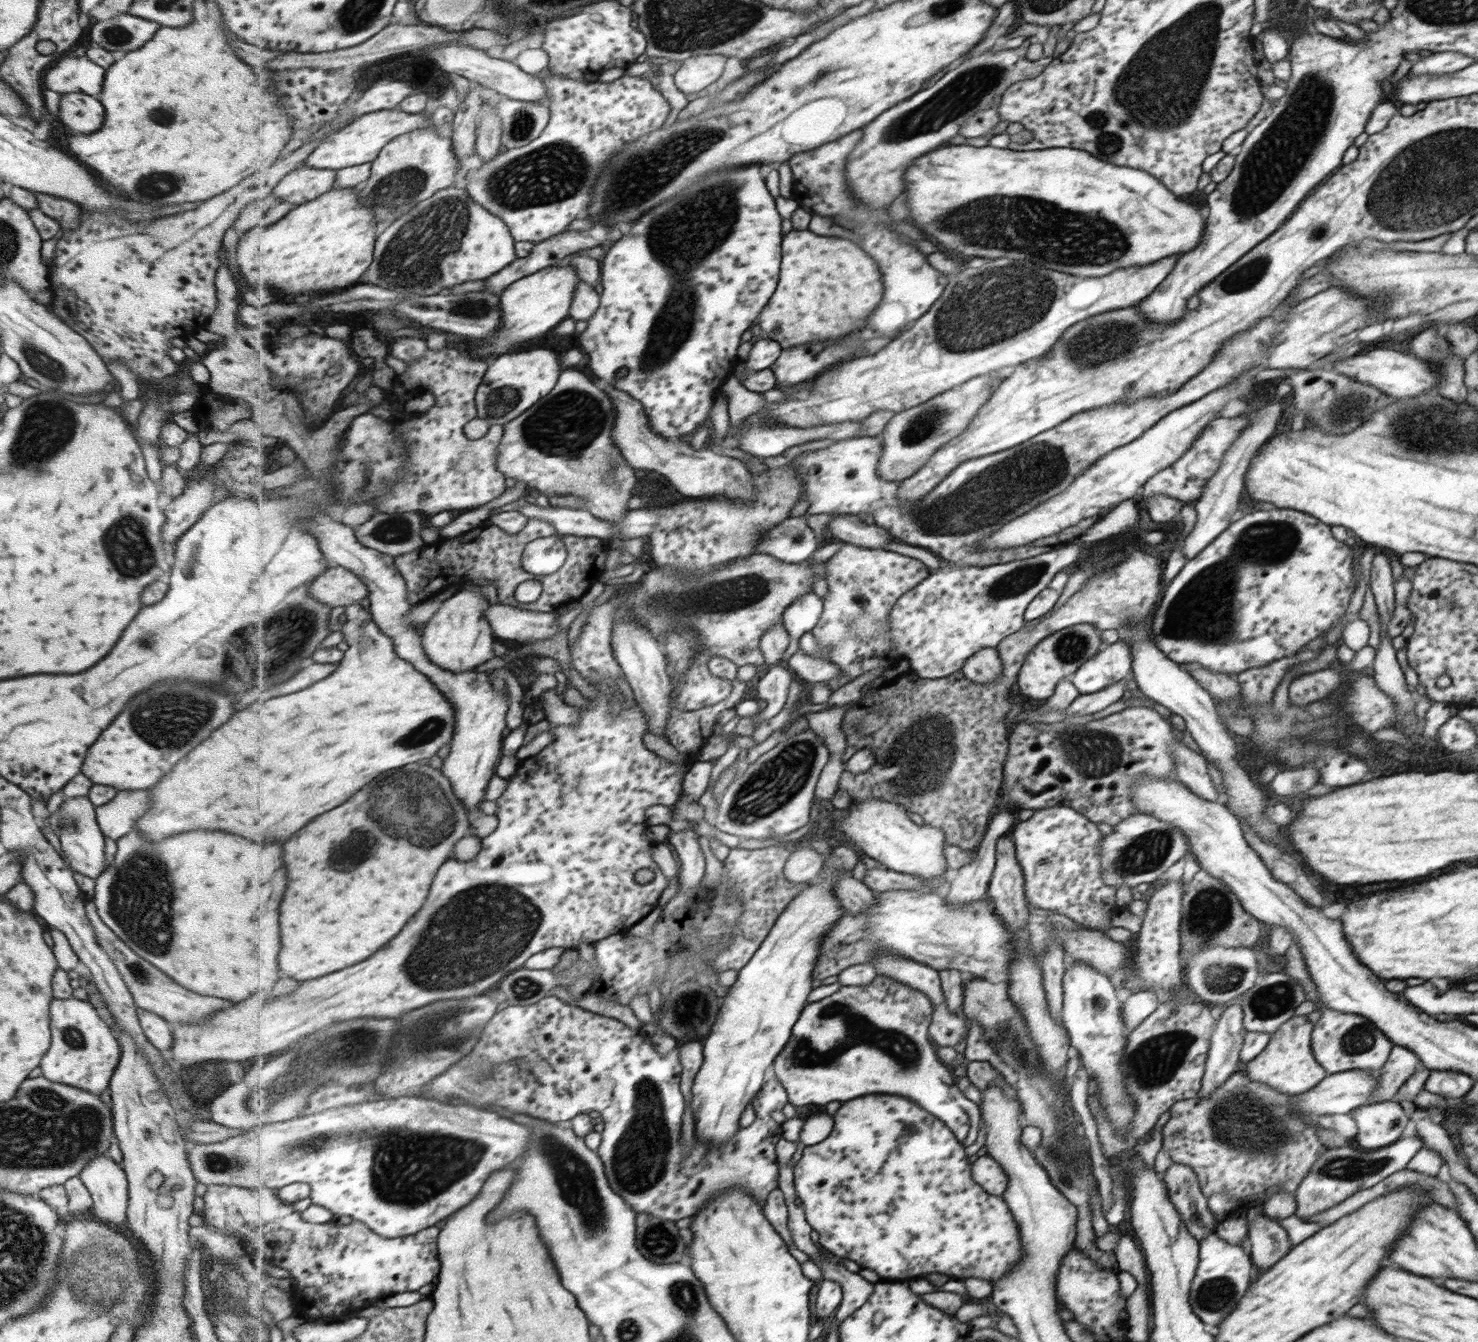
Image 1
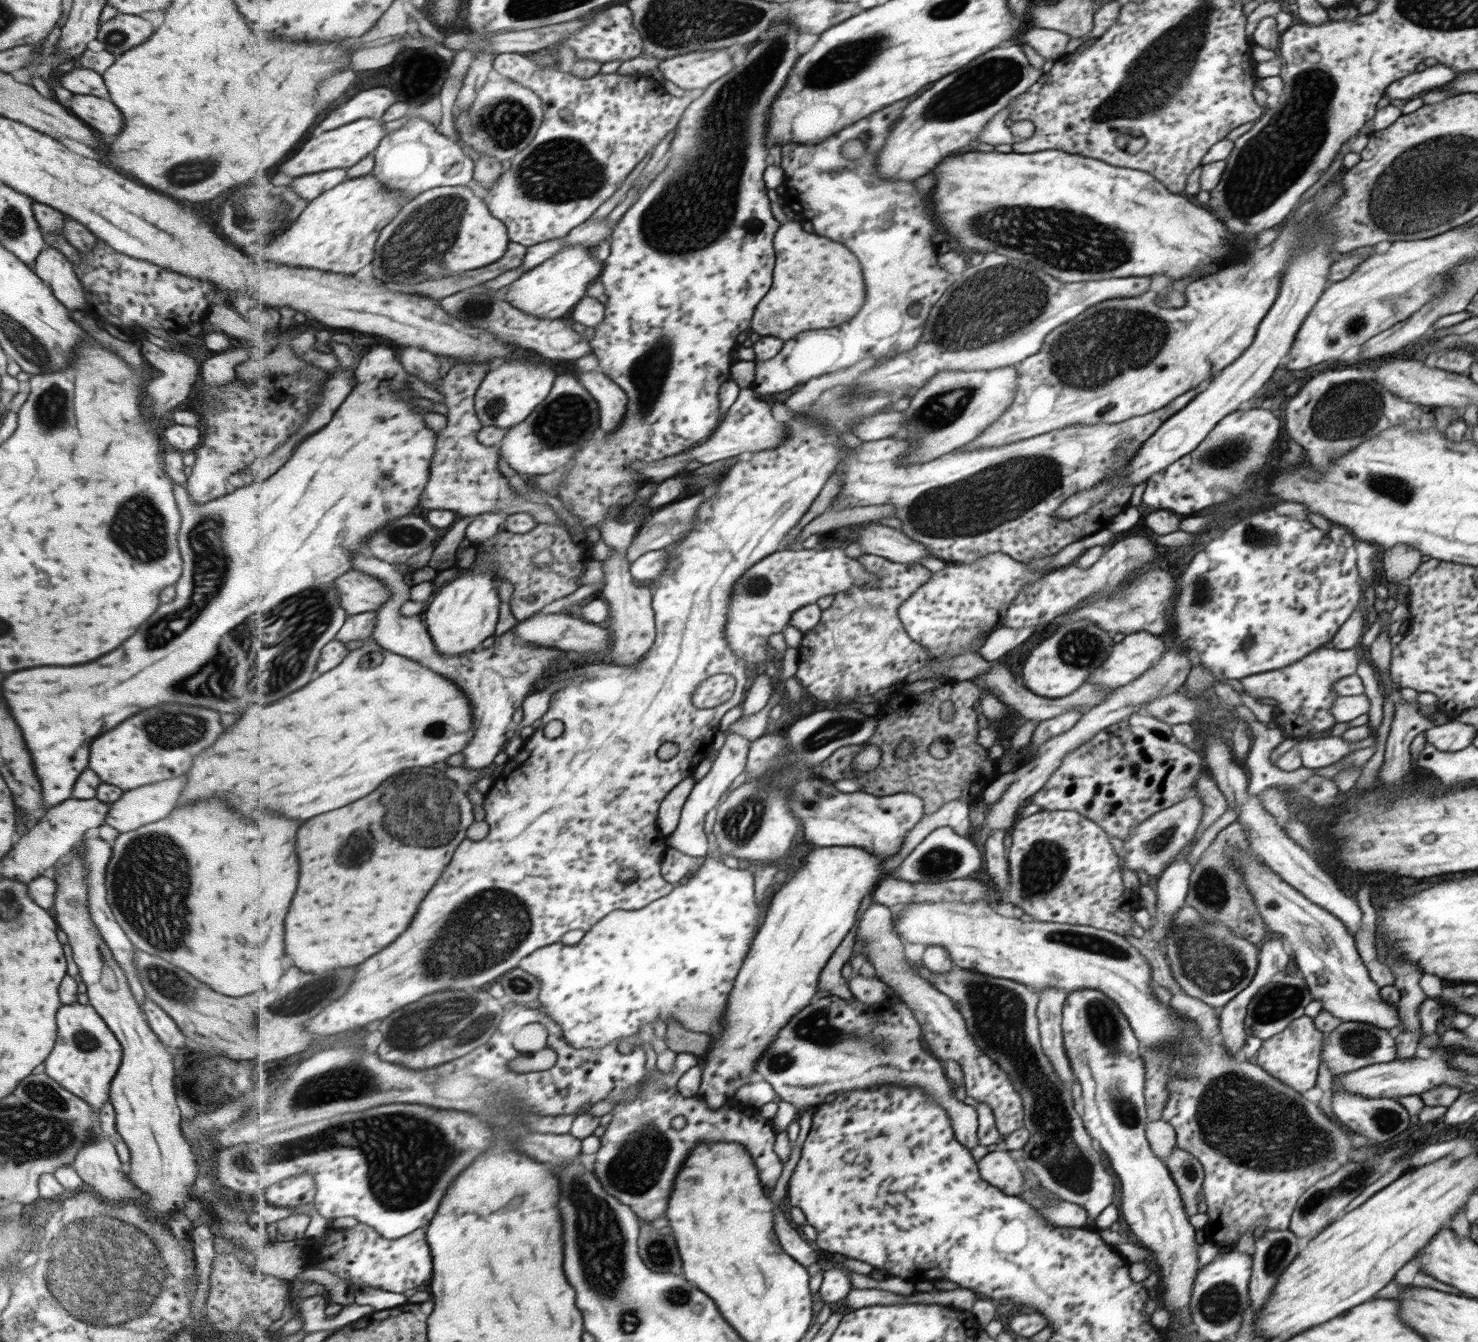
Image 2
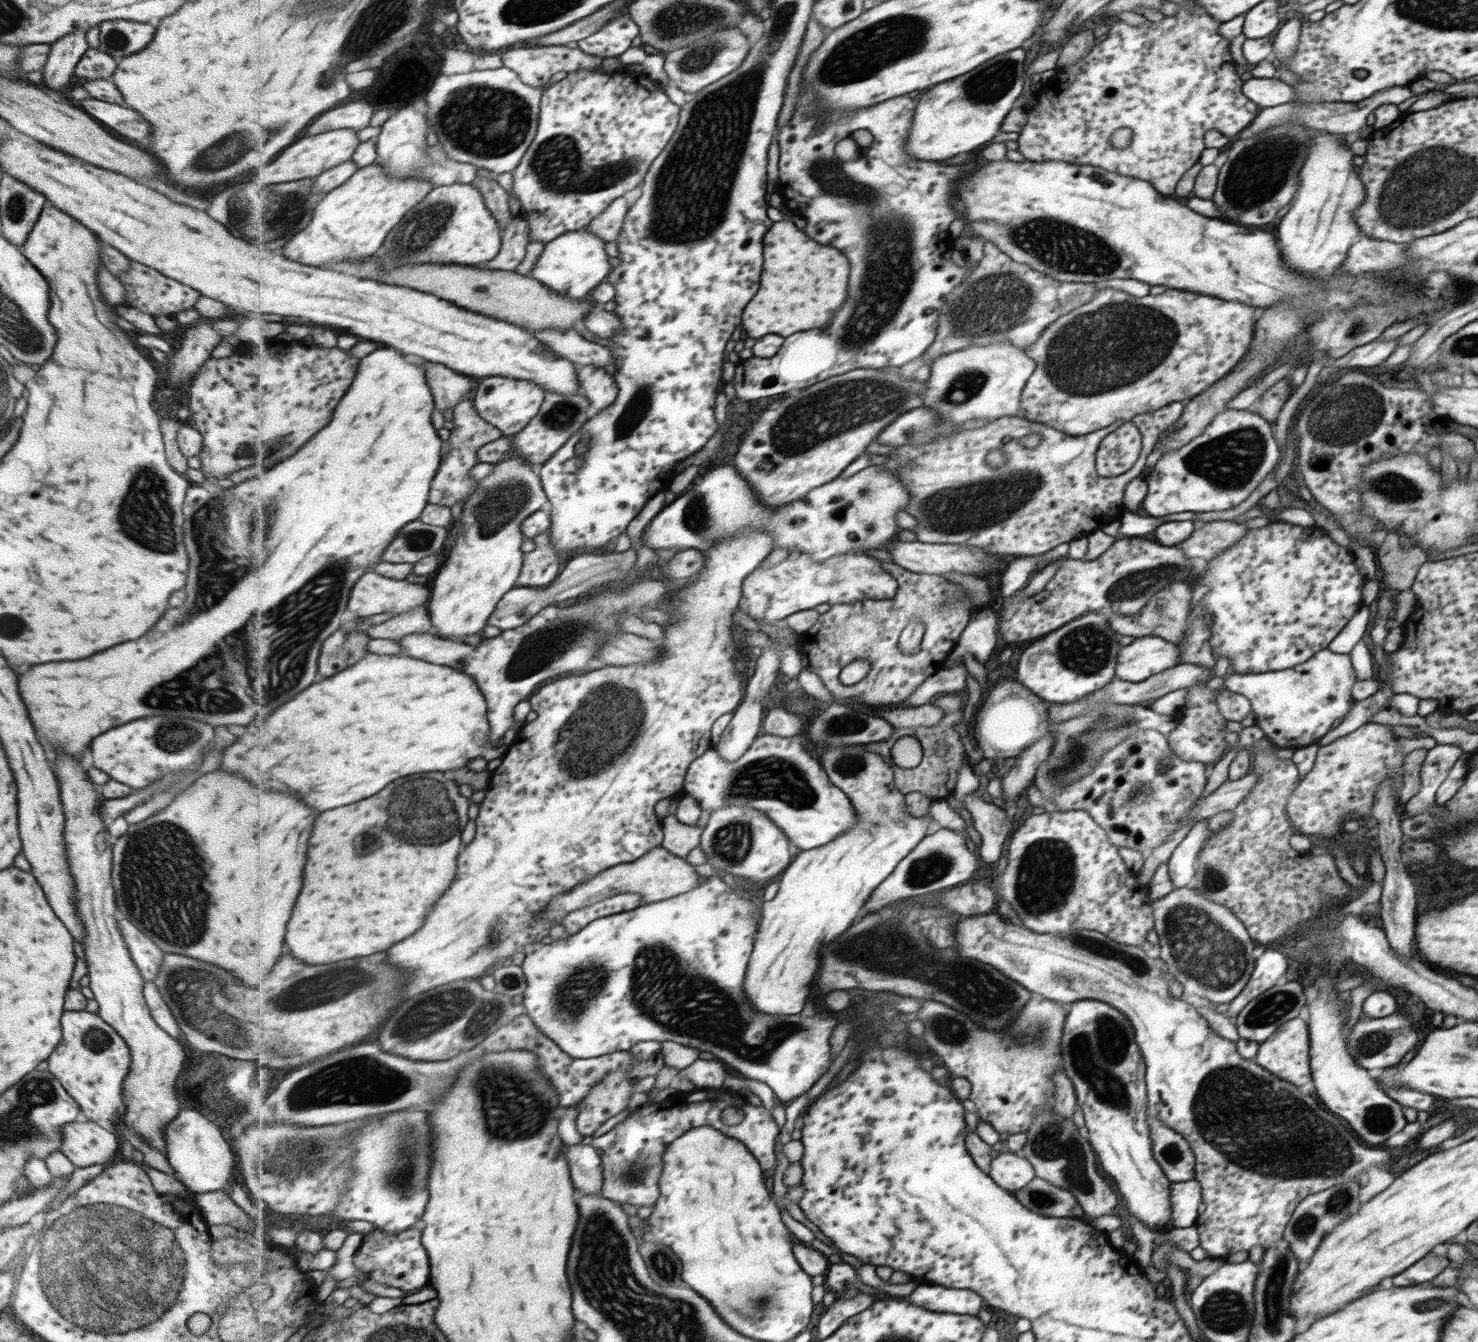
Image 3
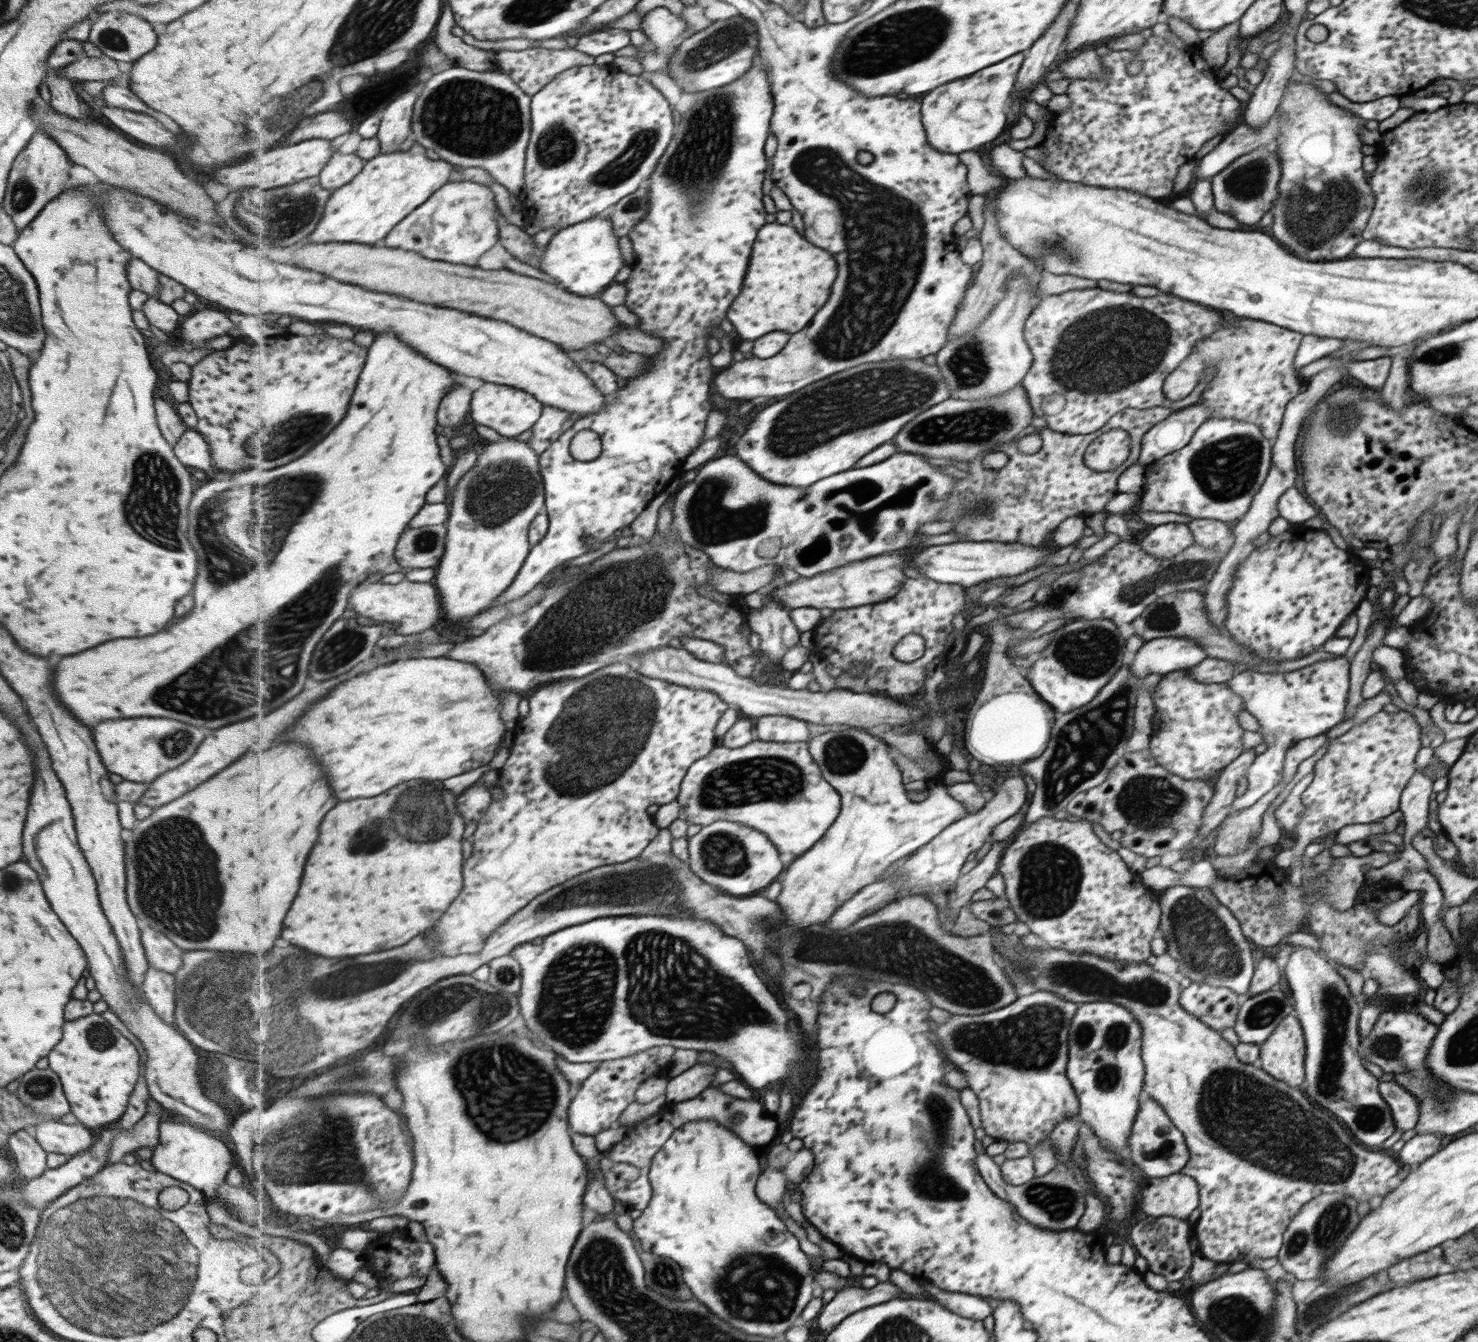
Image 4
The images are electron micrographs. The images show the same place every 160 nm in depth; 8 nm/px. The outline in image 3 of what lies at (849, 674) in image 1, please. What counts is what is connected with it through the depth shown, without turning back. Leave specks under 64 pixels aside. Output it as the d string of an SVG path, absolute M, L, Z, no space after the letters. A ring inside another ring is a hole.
M883 563L882 565L899 581L898 594L889 600L858 600L854 603L833 604L831 610L820 614L818 623L807 632L799 634L799 649L801 654L803 668L814 672L819 676L825 688L831 692L834 699L852 698L860 702L865 702L873 706L894 706L909 696L915 694L919 684L932 674L931 670L935 662L943 663L955 643L957 638L962 634L969 612L967 612L966 602L960 598L960 590L957 584L947 581L941 576L931 576L931 574L911 572L903 568L902 565ZM914 620L920 620L925 624L925 632L920 640L919 652L917 654L907 654L902 651L901 636L906 630L906 626ZM869 659L872 662L871 672L865 680L847 686L840 679L843 668L856 660Z

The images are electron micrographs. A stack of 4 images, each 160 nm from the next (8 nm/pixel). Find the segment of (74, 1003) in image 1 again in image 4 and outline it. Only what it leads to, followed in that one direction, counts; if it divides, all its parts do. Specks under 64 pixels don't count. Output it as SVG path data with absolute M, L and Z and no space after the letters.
M92 1012L63 1024L63 1038L49 1052L47 1060L60 1080L70 1113L78 1123L93 1128L117 1121L125 1112L139 1074L139 1054L135 1046L99 1014Z

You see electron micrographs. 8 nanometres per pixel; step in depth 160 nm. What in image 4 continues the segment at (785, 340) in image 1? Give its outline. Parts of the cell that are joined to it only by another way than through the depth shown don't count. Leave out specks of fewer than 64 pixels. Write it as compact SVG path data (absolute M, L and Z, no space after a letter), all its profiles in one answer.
M767 224L759 232L759 244L755 244L755 260L751 260L747 288L727 318L745 340L757 340L775 330L795 334L807 328L813 316L825 306L837 274L837 262L827 250L813 246L793 226Z

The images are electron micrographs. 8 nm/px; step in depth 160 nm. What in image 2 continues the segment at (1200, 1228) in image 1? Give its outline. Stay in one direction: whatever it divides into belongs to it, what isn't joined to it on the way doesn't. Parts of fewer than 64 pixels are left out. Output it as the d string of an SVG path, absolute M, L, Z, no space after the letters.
M1175 1146L1169 1156L1164 1158L1164 1164L1178 1187L1185 1211L1194 1215L1197 1213L1197 1203L1201 1196L1200 1184L1203 1178L1201 1163L1192 1154Z

